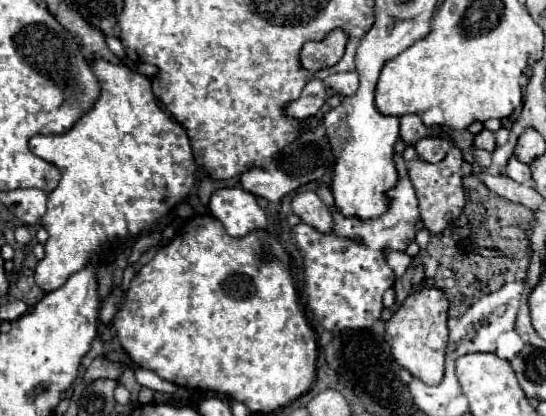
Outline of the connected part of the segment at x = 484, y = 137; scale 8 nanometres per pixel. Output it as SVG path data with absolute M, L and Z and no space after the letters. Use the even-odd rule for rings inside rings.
M482 130L482 132L476 134L476 138L474 138L474 146L476 146L476 148L482 148L482 150L488 150L488 152L494 152L494 148L496 148L494 134L492 134L490 130Z

